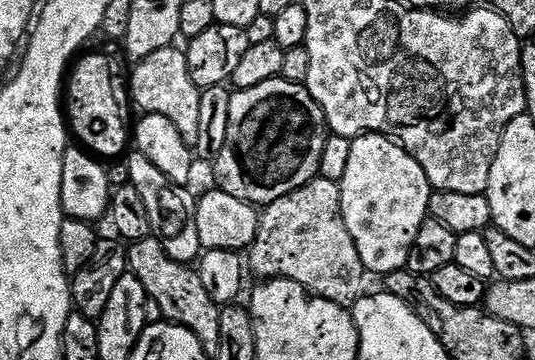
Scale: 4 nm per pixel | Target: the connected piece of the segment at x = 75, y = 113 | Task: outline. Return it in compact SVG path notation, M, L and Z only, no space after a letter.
M100 53L83 57L71 66L70 76L66 81L66 117L70 122L71 132L75 140L77 137L81 141L77 142L97 158L119 158L119 153L123 154L129 148L130 125L124 122L124 109L120 106L116 81L112 78L112 65Z

